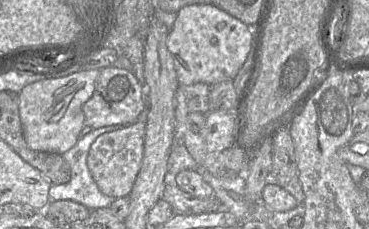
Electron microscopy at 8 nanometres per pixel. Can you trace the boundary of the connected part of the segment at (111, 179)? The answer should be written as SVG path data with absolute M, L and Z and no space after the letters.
M136 122L104 133L92 143L87 156L87 166L103 194L115 199L129 196L143 160L145 130L145 122Z

